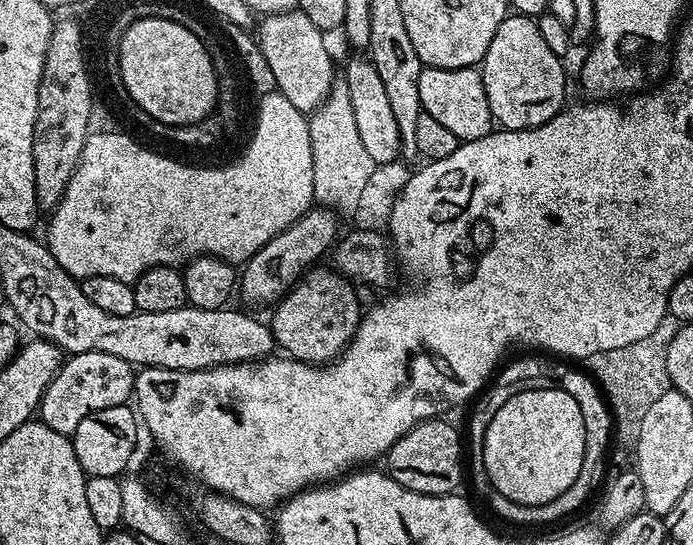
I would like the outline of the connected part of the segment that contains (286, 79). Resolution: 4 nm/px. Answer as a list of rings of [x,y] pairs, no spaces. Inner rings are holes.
[[[299,10],[291,12],[273,12],[265,15],[260,24],[258,43],[266,63],[273,74],[275,91],[281,92],[298,110],[305,114],[315,112],[325,102],[331,92],[333,81],[338,72],[332,69],[332,56],[328,53],[325,33],[306,14]]]

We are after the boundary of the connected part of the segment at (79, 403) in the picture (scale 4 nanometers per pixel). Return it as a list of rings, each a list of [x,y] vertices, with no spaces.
[[[77,352],[69,355],[40,399],[39,419],[52,430],[58,430],[58,434],[71,437],[72,432],[78,430],[78,422],[82,422],[86,414],[128,404],[136,391],[136,373],[133,364],[122,358],[114,358],[114,354]]]

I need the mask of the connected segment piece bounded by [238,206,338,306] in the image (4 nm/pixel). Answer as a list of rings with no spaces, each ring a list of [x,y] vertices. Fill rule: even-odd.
[[[313,206],[302,214],[302,218],[282,230],[282,234],[270,238],[270,242],[266,242],[266,246],[262,246],[262,250],[255,252],[243,265],[238,276],[238,296],[248,304],[275,305],[309,267],[319,261],[316,260],[319,256],[329,255],[338,240],[336,218],[337,213],[331,208]]]

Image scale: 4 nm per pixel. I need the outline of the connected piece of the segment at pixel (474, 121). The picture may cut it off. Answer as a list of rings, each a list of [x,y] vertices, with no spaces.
[[[421,67],[418,74],[418,98],[421,109],[441,126],[447,126],[461,142],[477,140],[494,131],[490,102],[486,98],[486,86],[484,79],[480,77],[479,67]]]

